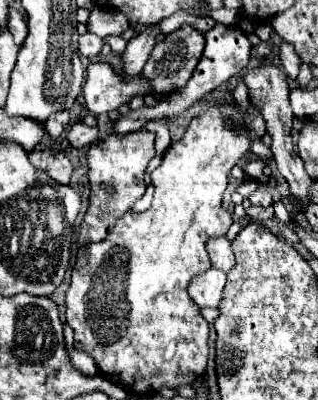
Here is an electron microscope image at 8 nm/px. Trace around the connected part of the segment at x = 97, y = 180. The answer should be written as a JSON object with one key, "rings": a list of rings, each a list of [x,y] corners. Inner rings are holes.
{"rings":[[[150,130],[130,132],[126,136],[110,134],[104,140],[88,148],[88,178],[90,178],[90,206],[84,214],[84,226],[80,226],[80,244],[98,242],[114,228],[116,220],[132,210],[134,202],[144,196],[146,186],[138,182],[144,176],[148,162],[154,158],[154,134]]]}

